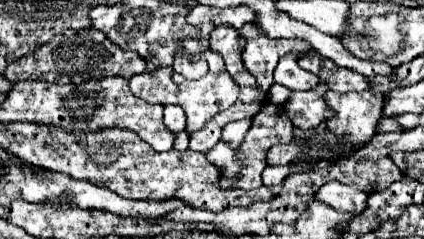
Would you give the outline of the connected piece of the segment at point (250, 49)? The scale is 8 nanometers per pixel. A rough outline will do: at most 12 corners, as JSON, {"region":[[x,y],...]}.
{"region":[[243,26],[243,64],[267,94],[279,58],[293,52],[293,42],[271,40],[255,26]]}

